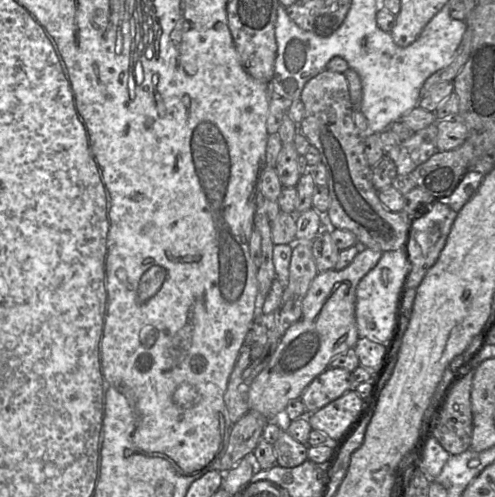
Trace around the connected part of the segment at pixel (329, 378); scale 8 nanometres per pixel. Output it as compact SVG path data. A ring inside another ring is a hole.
M328 367L310 382L300 399L305 406L306 414L312 414L350 389L350 372L342 368Z

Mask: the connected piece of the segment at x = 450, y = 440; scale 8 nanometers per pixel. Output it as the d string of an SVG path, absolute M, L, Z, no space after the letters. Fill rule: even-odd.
M470 369L458 381L445 398L431 434L450 454L457 455L470 448L473 416L471 388L475 369Z

